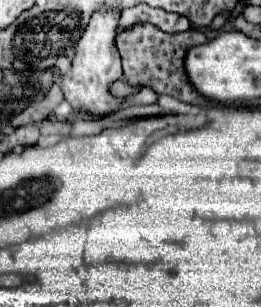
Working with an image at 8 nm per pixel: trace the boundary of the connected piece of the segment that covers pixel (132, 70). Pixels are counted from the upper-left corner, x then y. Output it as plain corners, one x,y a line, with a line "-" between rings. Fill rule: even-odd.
135,24
117,34
117,48
123,58
123,76
131,86
149,86
157,94
169,94
187,104
199,104
199,106
213,104
197,94
197,90
189,84
185,70
183,70
185,50
205,40
207,38
199,30
167,34
153,24

